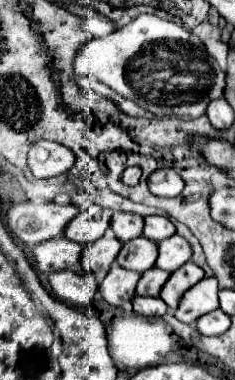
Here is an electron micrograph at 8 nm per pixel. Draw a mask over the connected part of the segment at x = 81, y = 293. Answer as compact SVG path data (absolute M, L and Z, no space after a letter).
M57 271L49 275L49 285L53 293L71 305L89 305L97 293L97 283L89 273Z

